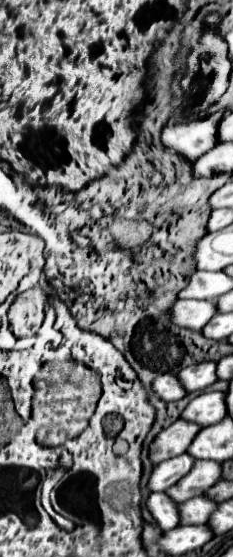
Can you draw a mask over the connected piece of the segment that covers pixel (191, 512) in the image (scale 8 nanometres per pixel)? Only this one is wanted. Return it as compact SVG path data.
M194 497L182 505L178 505L178 515L182 515L180 525L202 525L208 521L210 513L216 509L216 503L208 497Z

